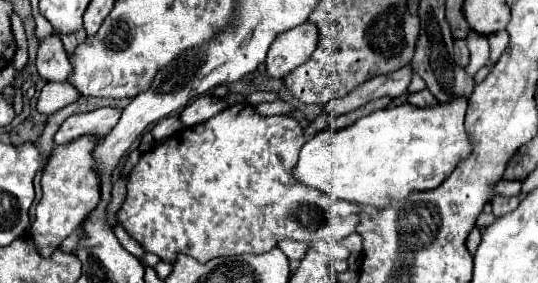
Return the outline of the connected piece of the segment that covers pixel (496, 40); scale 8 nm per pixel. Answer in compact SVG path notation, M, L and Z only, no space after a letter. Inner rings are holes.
M501 30L501 32L491 34L491 36L489 36L489 42L491 42L491 62L495 62L495 58L493 58L493 50L495 50L495 46L507 46L507 42L509 42L509 34L507 34L507 30Z

